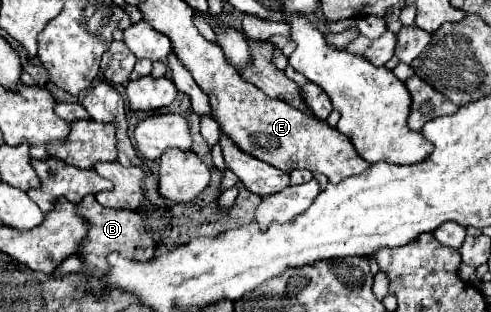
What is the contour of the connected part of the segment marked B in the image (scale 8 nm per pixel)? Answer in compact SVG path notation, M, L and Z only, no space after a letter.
M85 195L81 199L81 203L77 203L77 215L83 217L89 225L85 239L81 241L81 245L77 249L77 257L89 261L91 265L95 265L99 269L107 269L109 265L105 263L105 257L113 251L117 251L123 257L133 259L133 261L149 261L153 257L155 241L149 237L147 231L143 231L143 221L135 211L109 209L109 207L99 205L93 195Z

